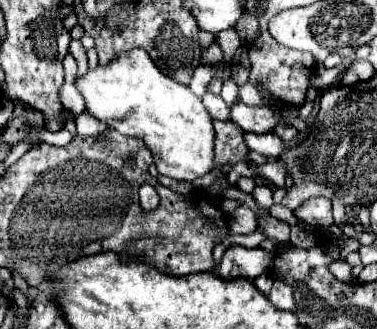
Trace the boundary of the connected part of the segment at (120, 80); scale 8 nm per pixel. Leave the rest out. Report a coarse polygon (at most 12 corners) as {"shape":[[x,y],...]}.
{"shape":[[146,51],[76,77],[86,113],[146,143],[160,175],[214,169],[202,99]]}

